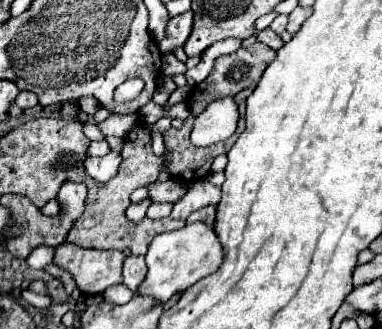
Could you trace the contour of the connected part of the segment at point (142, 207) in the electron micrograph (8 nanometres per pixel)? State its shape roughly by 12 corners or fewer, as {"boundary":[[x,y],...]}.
{"boundary":[[150,198],[130,204],[126,216],[142,220],[146,216]]}

